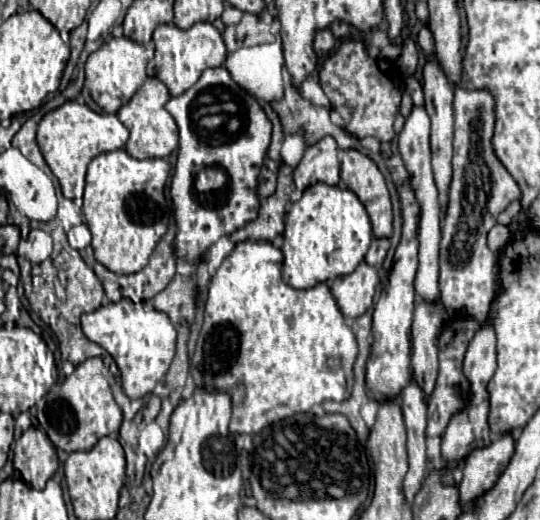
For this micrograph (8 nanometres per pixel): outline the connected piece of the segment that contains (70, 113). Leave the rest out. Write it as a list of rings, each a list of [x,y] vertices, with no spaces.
[[[76,100],[64,102],[60,108],[48,112],[38,124],[38,146],[48,162],[52,174],[58,178],[64,198],[80,200],[84,192],[86,168],[92,158],[104,152],[120,150],[128,142],[126,126],[114,114],[98,114],[90,110],[86,104],[78,104]]]

